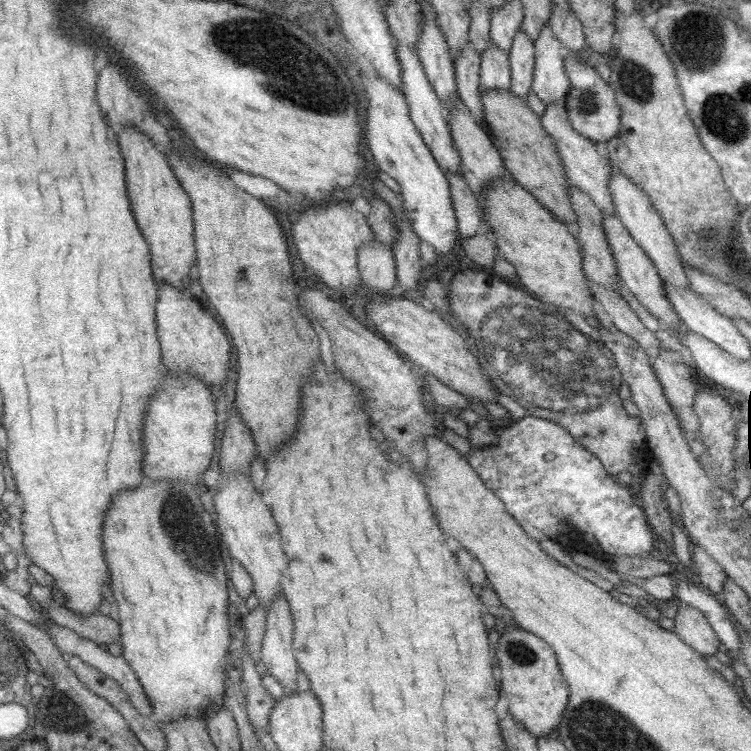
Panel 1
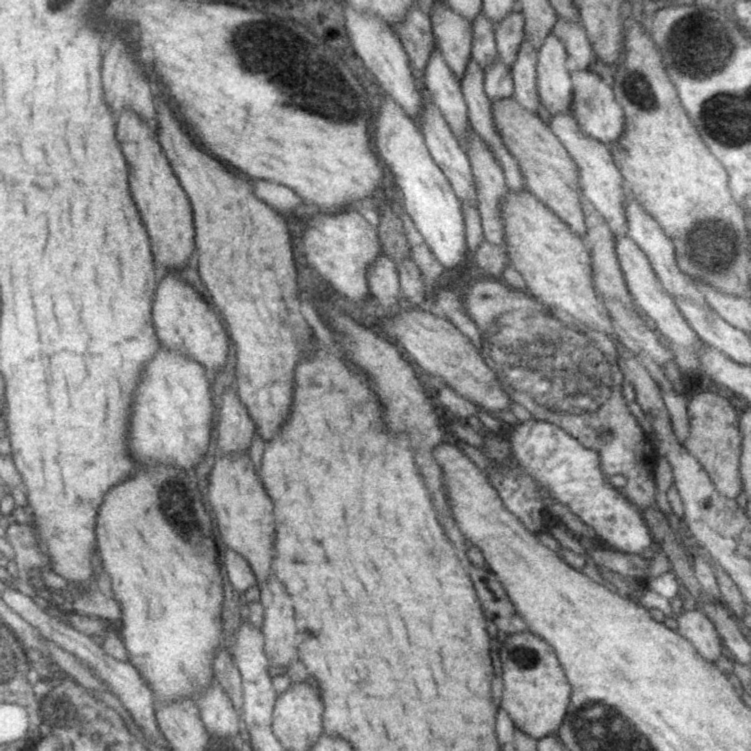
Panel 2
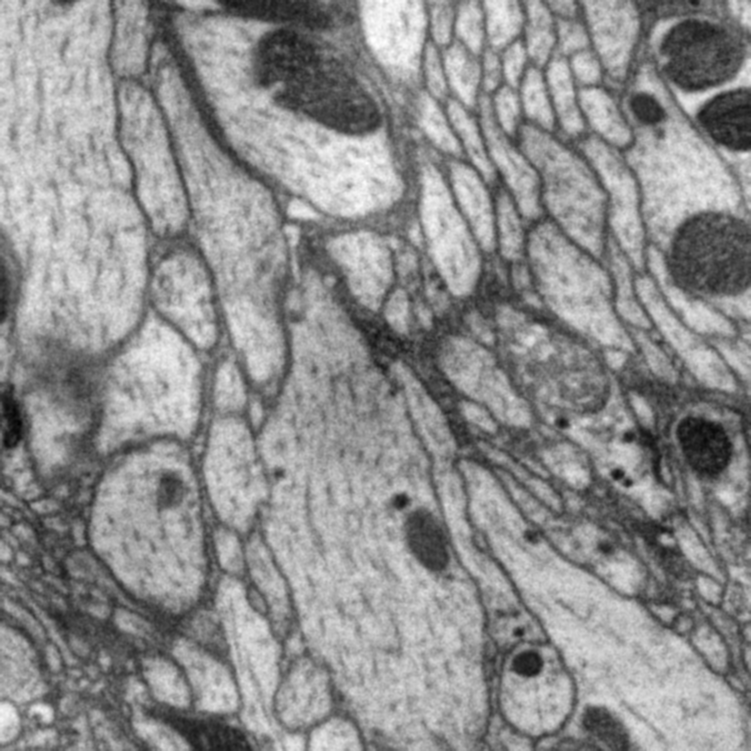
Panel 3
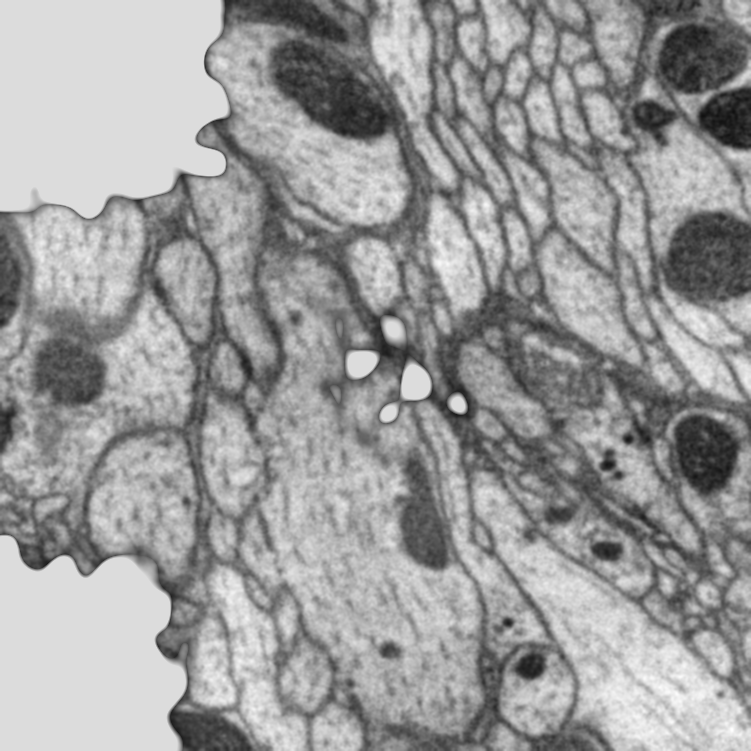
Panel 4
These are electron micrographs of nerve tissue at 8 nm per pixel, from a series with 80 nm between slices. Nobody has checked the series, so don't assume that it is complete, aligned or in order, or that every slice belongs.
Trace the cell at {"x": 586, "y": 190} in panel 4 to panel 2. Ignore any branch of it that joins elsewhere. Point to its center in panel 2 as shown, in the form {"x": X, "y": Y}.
{"x": 548, "y": 173}

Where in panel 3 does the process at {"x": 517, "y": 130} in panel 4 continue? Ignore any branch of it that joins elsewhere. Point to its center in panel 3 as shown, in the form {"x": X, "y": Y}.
{"x": 506, "y": 103}

